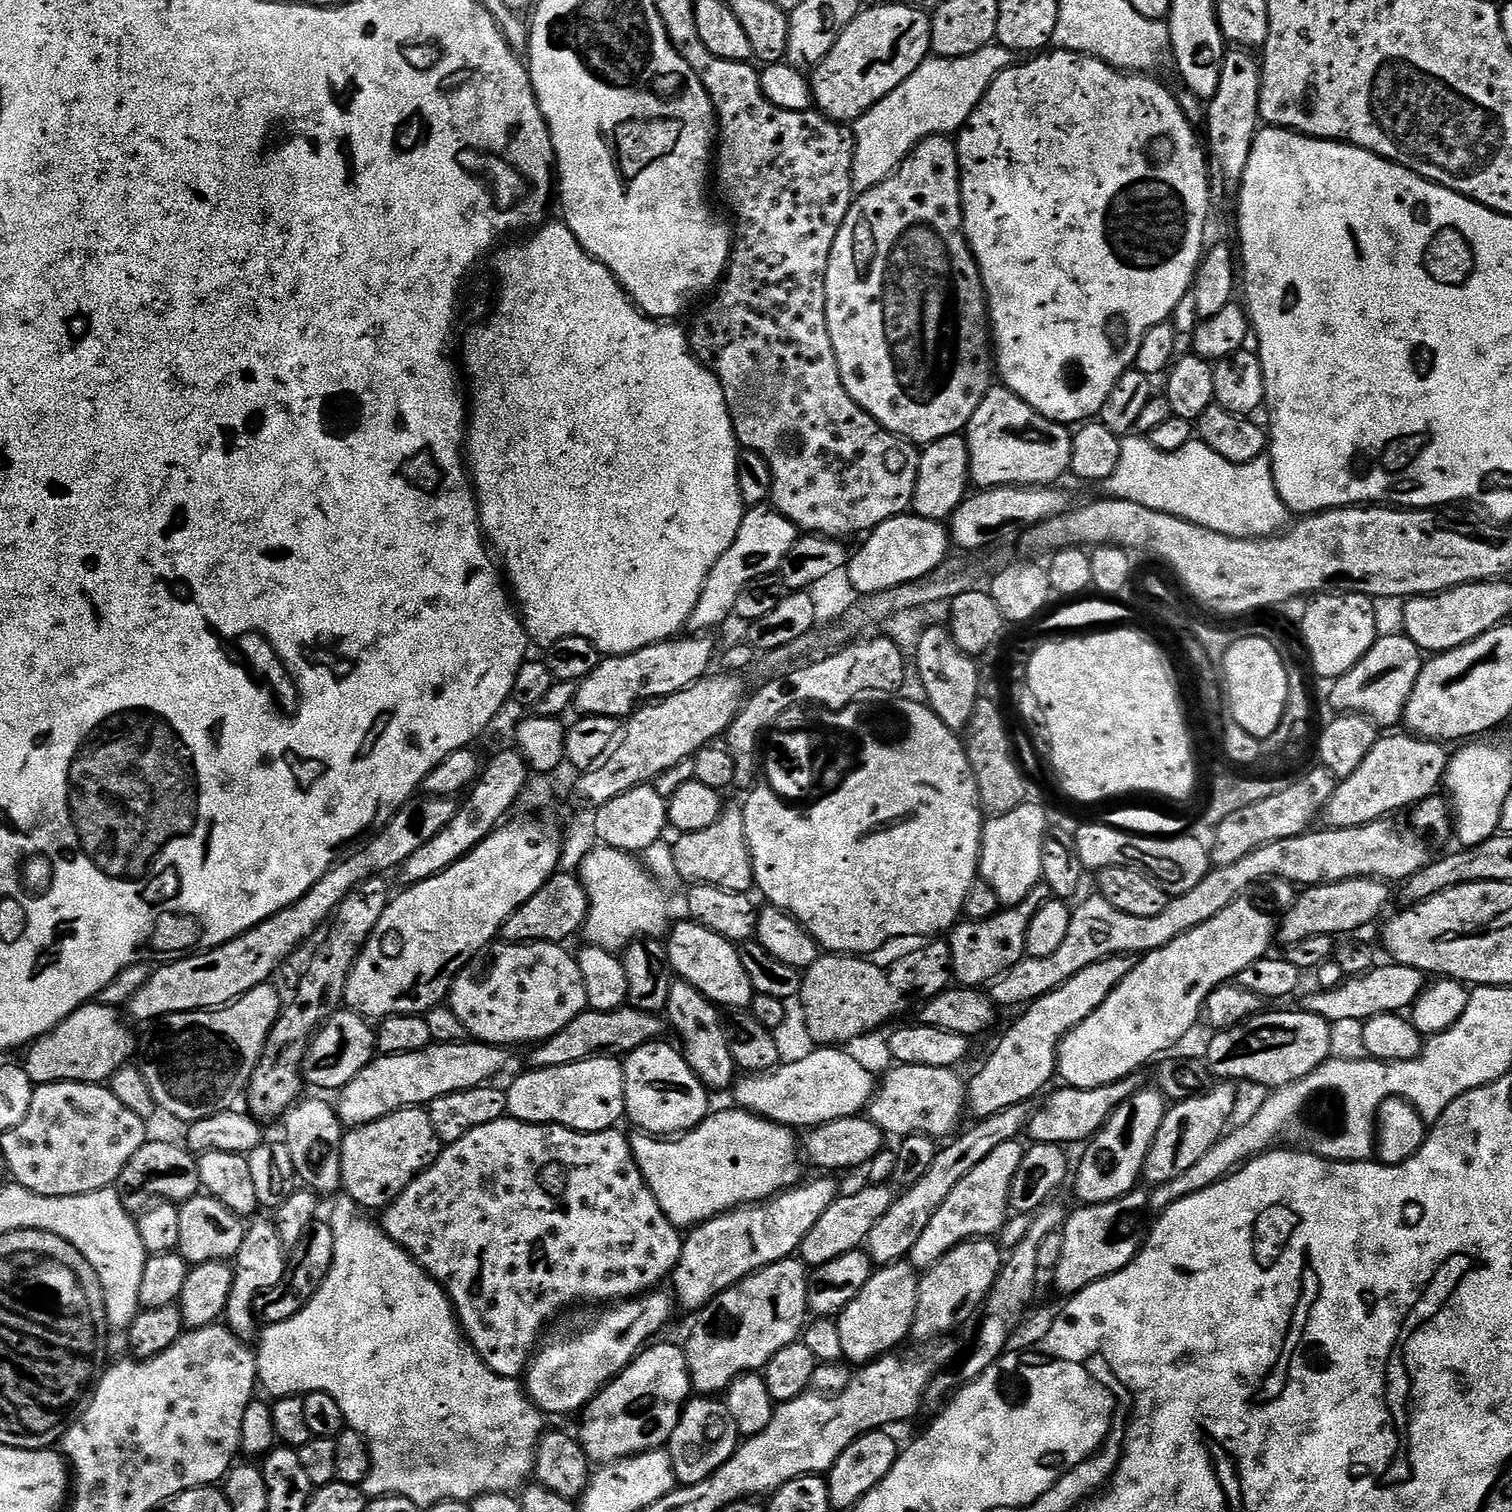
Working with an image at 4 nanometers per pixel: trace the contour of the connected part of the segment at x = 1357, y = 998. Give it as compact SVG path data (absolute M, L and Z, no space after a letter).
M1381 963L1368 972L1363 972L1361 976L1347 977L1333 988L1316 990L1313 996L1305 998L1304 1004L1302 1004L1303 1011L1318 1014L1322 1018L1326 1018L1329 1024L1339 1026L1339 1024L1346 1023L1347 1020L1363 1022L1387 1012L1400 1014L1411 1009L1418 994L1426 987L1425 973L1405 964L1387 963Z

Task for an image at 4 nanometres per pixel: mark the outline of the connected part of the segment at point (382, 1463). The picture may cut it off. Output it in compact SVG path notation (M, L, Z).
M340 1194L335 1200L336 1205L332 1208L332 1216L330 1215L334 1234L334 1262L322 1286L301 1312L294 1314L294 1318L286 1318L286 1322L269 1324L263 1329L258 1340L260 1348L255 1349L256 1379L259 1387L263 1391L265 1388L272 1398L303 1397L310 1392L325 1392L330 1394L330 1398L334 1398L334 1402L338 1402L338 1410L342 1410L345 1425L362 1434L362 1438L368 1444L370 1466L362 1485L365 1497L401 1496L417 1504L421 1510L428 1510L433 1504L443 1500L471 1502L477 1496L491 1492L515 1493L533 1475L536 1467L536 1447L540 1445L540 1437L546 1431L545 1413L528 1397L525 1385L519 1379L494 1374L494 1370L490 1370L490 1366L482 1362L482 1358L474 1350L459 1320L456 1319L456 1309L452 1299L445 1292L444 1285L438 1283L406 1249L398 1246L398 1242L391 1240L377 1221L375 1224L374 1221L367 1220L364 1217L367 1215L349 1196Z

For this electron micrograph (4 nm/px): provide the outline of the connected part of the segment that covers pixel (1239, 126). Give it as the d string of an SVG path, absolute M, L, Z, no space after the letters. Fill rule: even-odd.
M1238 47L1225 51L1222 78L1218 78L1218 94L1214 94L1214 98L1206 104L1206 146L1210 151L1210 160L1215 171L1216 168L1220 171L1225 186L1232 189L1239 185L1244 176L1246 162L1252 153L1252 143L1262 124L1260 66L1261 61L1255 51Z

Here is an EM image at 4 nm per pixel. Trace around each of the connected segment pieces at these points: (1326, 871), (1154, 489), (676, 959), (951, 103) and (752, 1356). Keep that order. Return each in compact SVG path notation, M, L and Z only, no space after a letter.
M1385 818L1363 824L1361 828L1325 827L1324 832L1309 830L1298 838L1270 842L1230 866L1213 867L1204 875L1202 882L1194 886L1194 890L1171 897L1166 910L1162 910L1158 918L1134 918L1134 914L1122 914L1122 910L1110 906L1106 898L1091 894L1080 905L1072 908L1072 921L1070 931L1066 934L1066 942L1062 942L1062 946L1058 946L1058 950L1054 950L1050 958L1019 960L1009 972L992 981L992 1002L1001 1009L1012 1008L1015 1004L1027 1006L1042 998L1042 994L1050 994L1058 986L1074 978L1078 970L1086 970L1086 966L1094 962L1111 956L1137 954L1136 952L1147 954L1158 950L1174 942L1174 938L1197 928L1202 922L1210 922L1214 914L1222 914L1222 910L1226 910L1230 902L1245 895L1249 891L1247 888L1259 880L1279 878L1293 886L1333 884L1357 878L1385 882L1409 880L1415 872L1430 863L1429 845L1423 835L1412 830L1400 832L1399 826L1391 824L1392 822Z
M1140 434L1125 435L1120 445L1122 454L1118 458L1118 467L1102 484L1109 497L1138 502L1138 506L1177 516L1206 530L1241 538L1263 538L1279 533L1285 527L1284 519L1289 519L1288 507L1284 505L1274 486L1272 465L1267 459L1251 460L1245 464L1226 462L1222 454L1214 454L1214 450L1210 450L1210 446L1206 446L1199 438L1194 438L1189 444L1182 446L1182 450L1173 452L1158 450Z
M684 918L681 924L673 923L666 936L670 966L679 979L690 982L694 990L701 992L712 1004L721 1009L751 1009L753 990L750 974L742 967L739 947L733 941L706 930L706 926L695 924L691 918Z
M993 42L969 56L960 56L956 60L948 60L945 56L929 58L902 82L882 102L878 102L866 114L862 114L854 121L856 133L856 149L854 150L854 162L852 163L852 191L859 194L869 192L874 186L878 186L896 171L896 167L904 161L916 147L924 141L927 136L948 136L959 133L964 124L970 118L970 114L980 100L986 94L986 90L994 82L998 73L1004 72L1012 67L1014 54L1009 48L1001 48Z
M789 1258L787 1260L779 1260L765 1268L759 1268L757 1272L747 1276L745 1280L740 1280L734 1286L730 1286L722 1294L718 1294L710 1301L705 1308L700 1309L695 1317L696 1325L692 1328L692 1333L688 1336L688 1344L683 1345L684 1353L686 1354L686 1362L688 1363L688 1377L692 1379L693 1389L700 1394L724 1394L735 1380L743 1376L745 1372L759 1373L770 1362L770 1358L774 1358L774 1354L778 1354L778 1350L782 1350L782 1346L790 1346L797 1343L801 1339L802 1333L809 1323L810 1313L808 1311L808 1277L809 1269L806 1267L803 1260L799 1258Z

